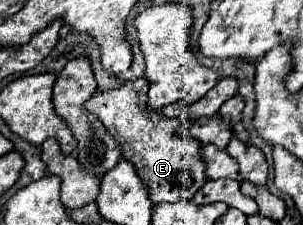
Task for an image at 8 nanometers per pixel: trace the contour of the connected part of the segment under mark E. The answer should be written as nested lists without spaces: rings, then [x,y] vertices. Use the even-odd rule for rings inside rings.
[[[145,78],[125,82],[121,88],[93,94],[93,98],[85,102],[85,110],[101,118],[107,132],[119,144],[123,158],[135,166],[155,206],[165,202],[179,202],[181,198],[193,198],[195,192],[207,182],[199,156],[201,146],[193,138],[179,138],[175,134],[181,126],[189,128],[191,122],[183,118],[165,118],[163,114],[149,110],[145,106],[147,88],[149,82]]]

